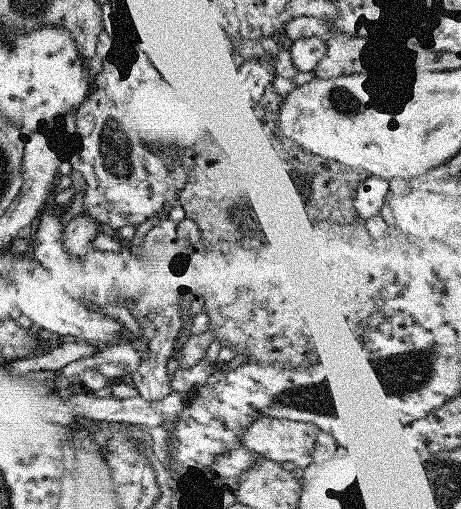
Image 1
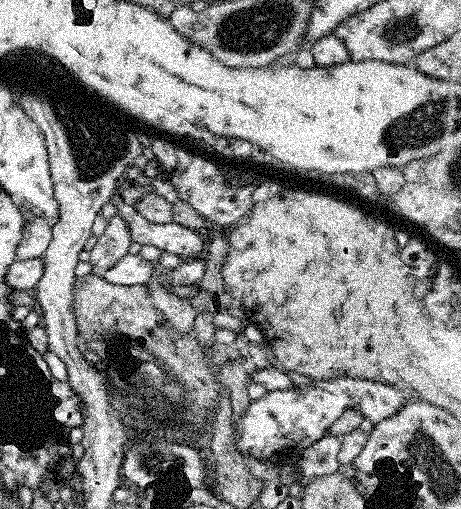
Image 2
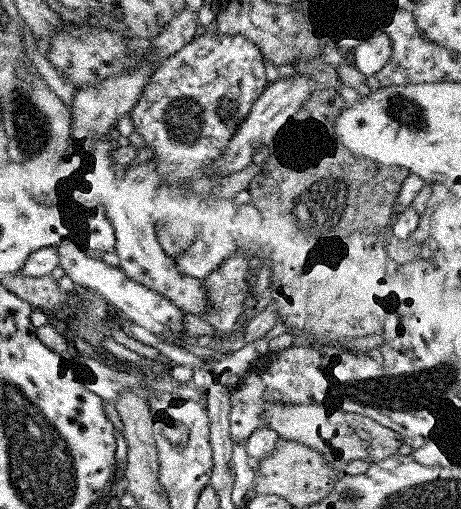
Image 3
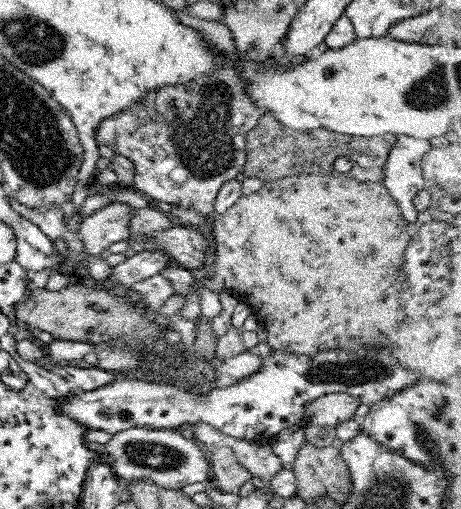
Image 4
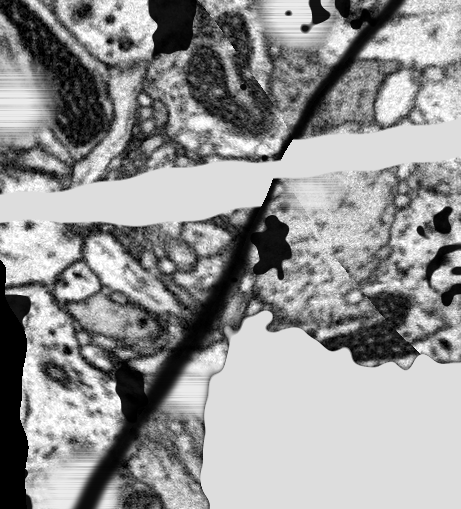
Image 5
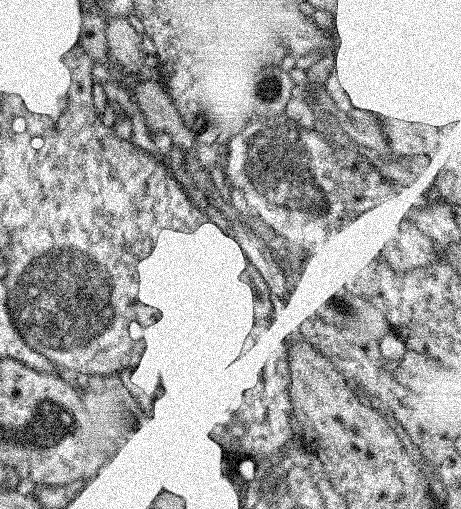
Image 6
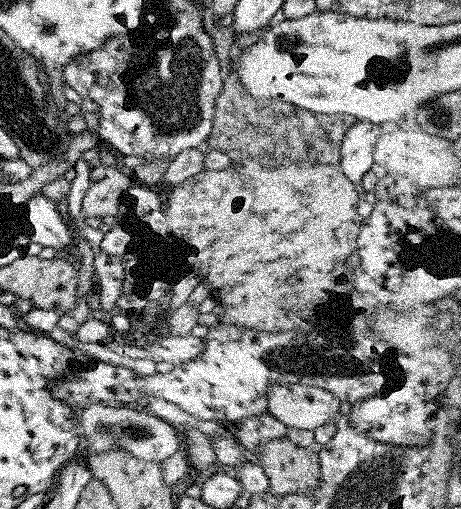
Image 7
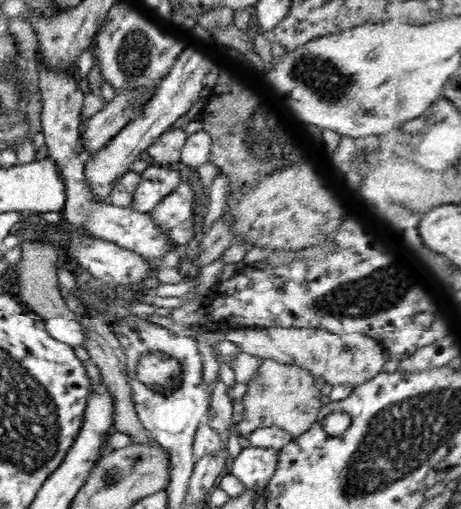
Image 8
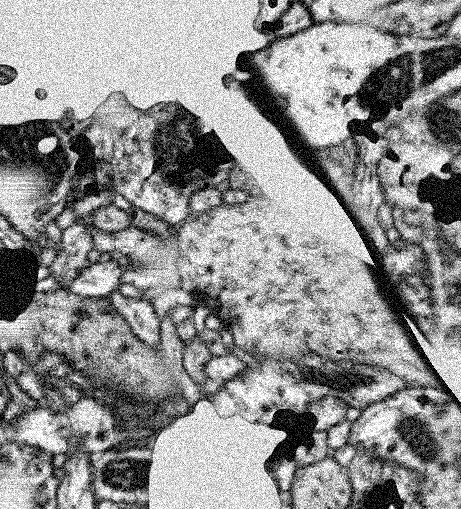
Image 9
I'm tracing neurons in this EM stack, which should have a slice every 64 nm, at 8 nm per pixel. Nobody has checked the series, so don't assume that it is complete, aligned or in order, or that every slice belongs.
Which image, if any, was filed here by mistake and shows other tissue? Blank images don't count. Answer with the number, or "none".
6

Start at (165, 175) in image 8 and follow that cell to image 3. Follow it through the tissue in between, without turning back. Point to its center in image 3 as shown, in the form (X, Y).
(214, 244)

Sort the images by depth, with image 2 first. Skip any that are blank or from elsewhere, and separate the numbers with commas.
2, 9, 4, 7, 5, 1, 3, 8

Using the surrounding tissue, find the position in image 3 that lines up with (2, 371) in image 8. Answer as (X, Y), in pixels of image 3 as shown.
(25, 412)

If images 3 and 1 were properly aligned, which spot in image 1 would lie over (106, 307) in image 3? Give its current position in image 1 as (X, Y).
(61, 339)

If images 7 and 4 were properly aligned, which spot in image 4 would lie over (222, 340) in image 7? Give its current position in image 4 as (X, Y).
(268, 358)

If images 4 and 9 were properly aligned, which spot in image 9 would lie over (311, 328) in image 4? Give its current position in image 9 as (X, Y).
(279, 322)

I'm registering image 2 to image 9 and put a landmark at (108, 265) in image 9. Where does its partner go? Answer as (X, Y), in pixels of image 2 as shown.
(149, 258)

